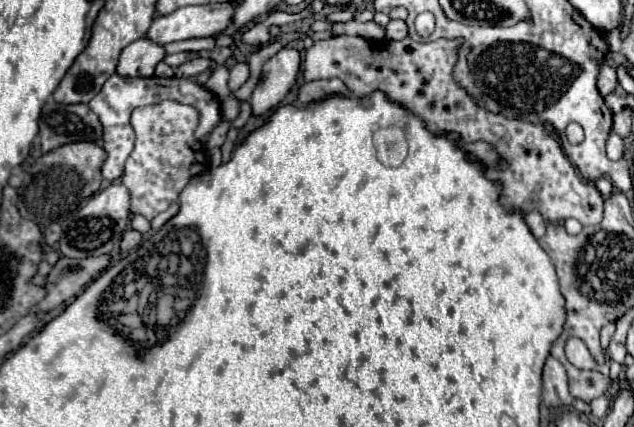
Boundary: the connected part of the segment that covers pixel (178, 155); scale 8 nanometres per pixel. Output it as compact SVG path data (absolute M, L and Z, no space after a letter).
M161 102L133 110L131 126L137 134L137 140L121 178L131 192L133 214L141 214L151 220L159 212L165 212L173 202L177 202L179 192L189 184L189 180L209 168L205 162L203 144L193 136L197 122L197 110L177 102Z

